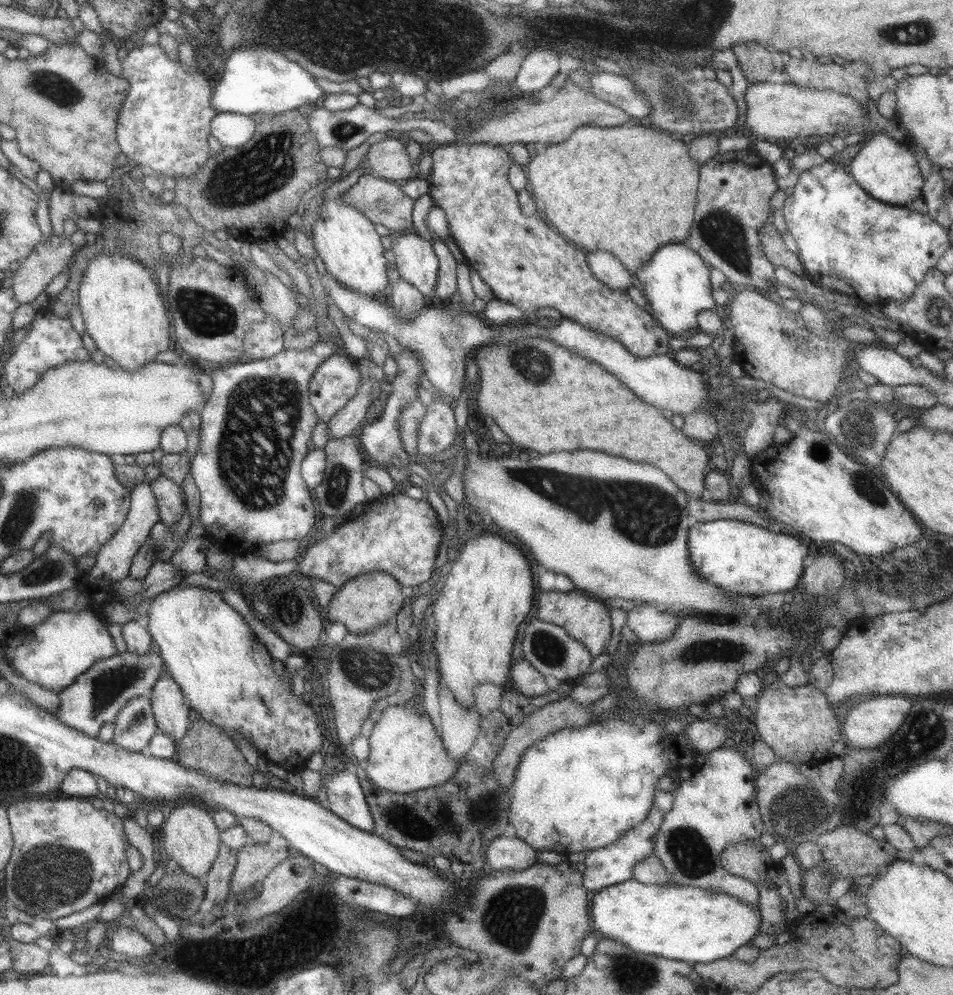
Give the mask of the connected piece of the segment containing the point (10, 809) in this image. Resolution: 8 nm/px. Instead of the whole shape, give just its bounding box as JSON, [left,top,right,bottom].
[3,795,131,918]

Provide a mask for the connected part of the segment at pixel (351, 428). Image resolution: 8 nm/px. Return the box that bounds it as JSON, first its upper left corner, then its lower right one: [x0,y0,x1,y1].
[326,377,375,438]

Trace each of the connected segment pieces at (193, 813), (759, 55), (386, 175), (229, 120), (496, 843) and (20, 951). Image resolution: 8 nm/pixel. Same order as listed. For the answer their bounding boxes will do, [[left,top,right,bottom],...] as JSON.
[[160,801,220,879],[733,42,773,82],[365,136,412,183],[210,112,255,148],[484,834,538,871],[8,938,49,973]]

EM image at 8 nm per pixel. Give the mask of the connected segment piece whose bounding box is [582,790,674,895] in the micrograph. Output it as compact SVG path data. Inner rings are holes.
M656 790L650 811L637 826L628 830L623 836L619 837L611 844L585 852L585 868L582 872L582 885L590 895L602 888L632 879L635 864L654 852L656 834L658 833L663 816L665 816L667 811L671 808L673 799L673 793Z

